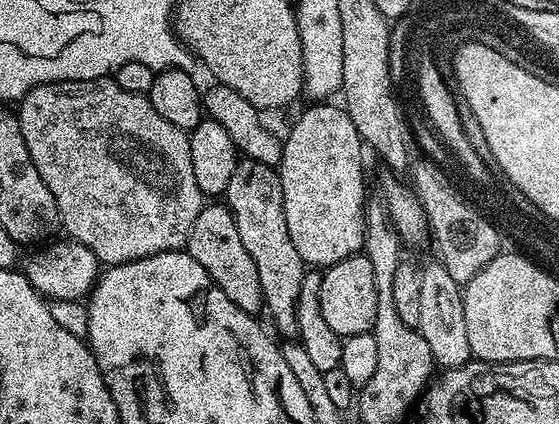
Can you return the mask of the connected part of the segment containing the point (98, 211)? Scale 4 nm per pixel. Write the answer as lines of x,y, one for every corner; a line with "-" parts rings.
104,77
90,82
40,84
29,90
17,106
24,144
28,144
32,164
36,164
36,172
40,172
56,200
62,230
73,241
86,245
99,263
119,266
185,247
204,205
200,184
192,173
190,136
176,124
168,124
152,108
147,95
124,92
118,82

